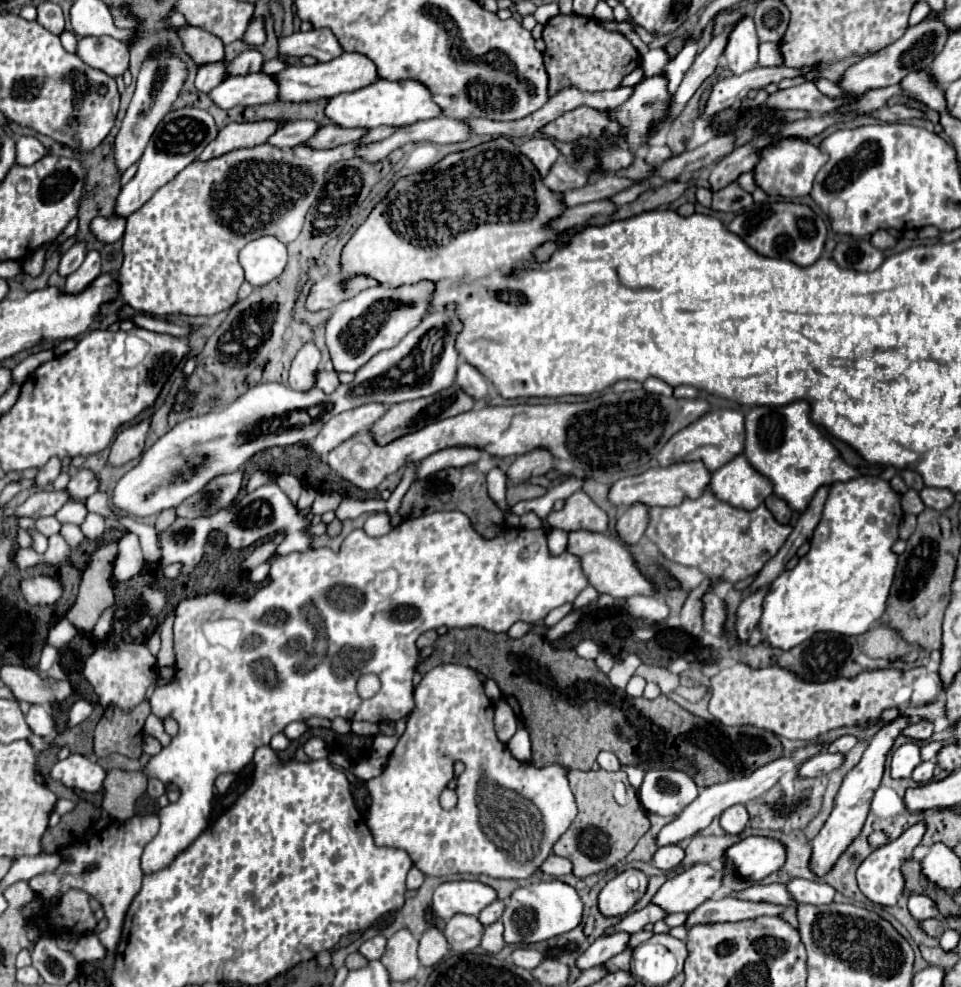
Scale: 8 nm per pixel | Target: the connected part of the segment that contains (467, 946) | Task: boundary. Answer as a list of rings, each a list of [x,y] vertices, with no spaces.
[[[454,914],[444,928],[444,936],[456,952],[470,952],[480,944],[484,926],[476,916]]]

